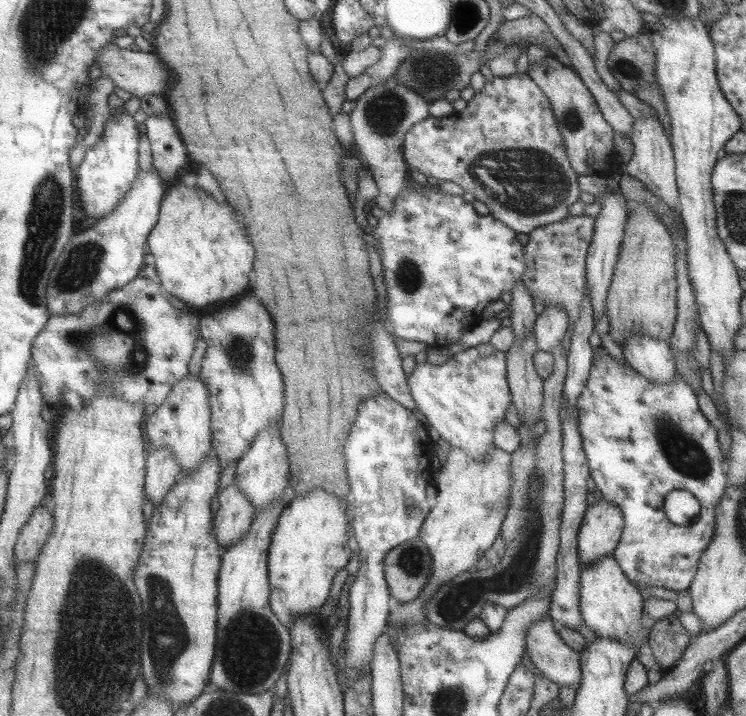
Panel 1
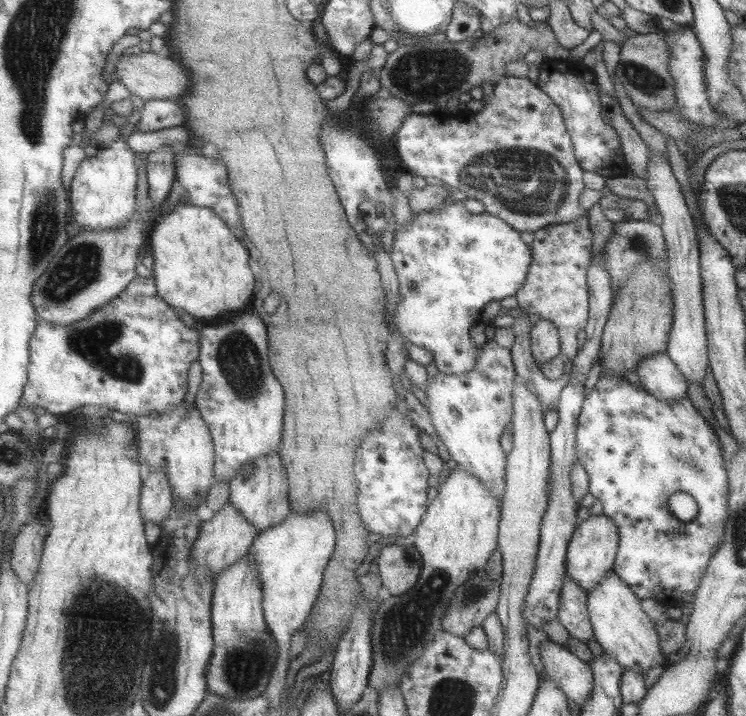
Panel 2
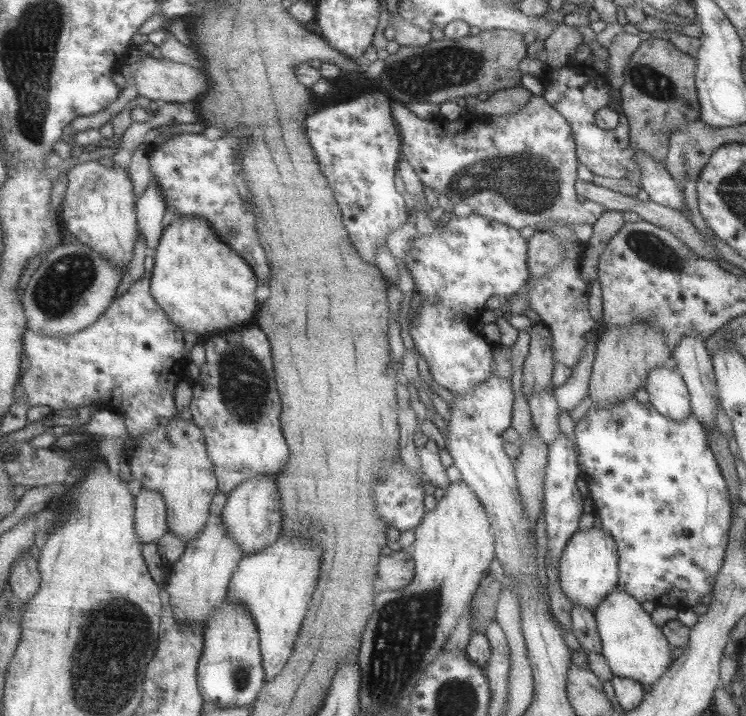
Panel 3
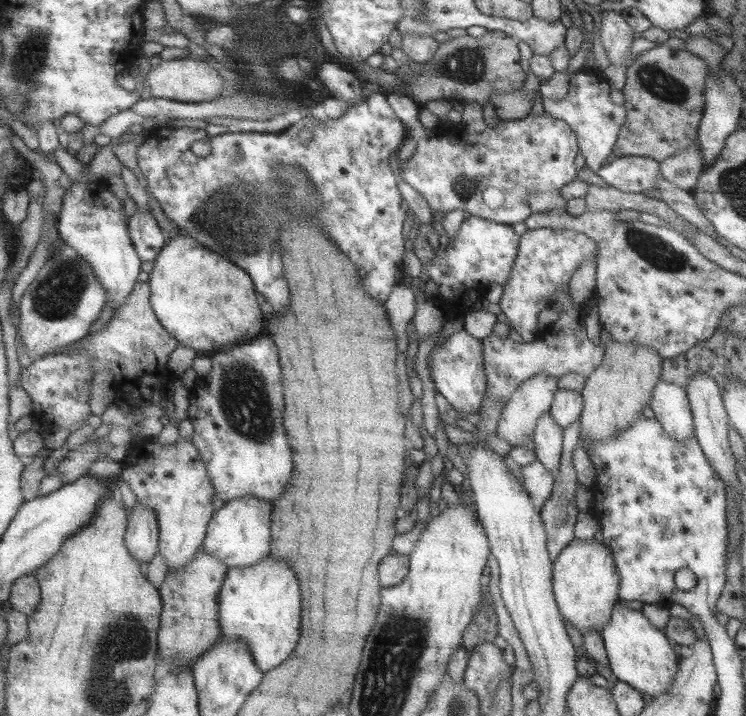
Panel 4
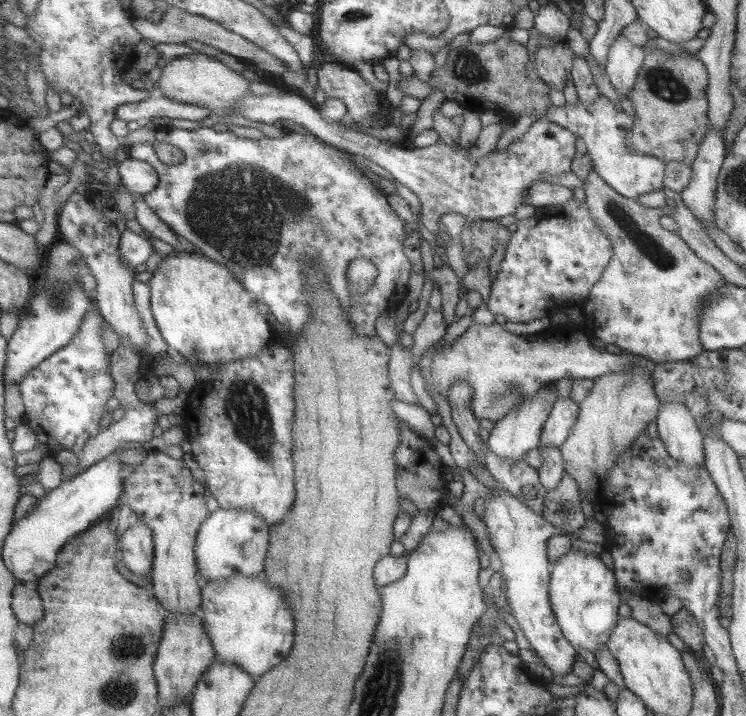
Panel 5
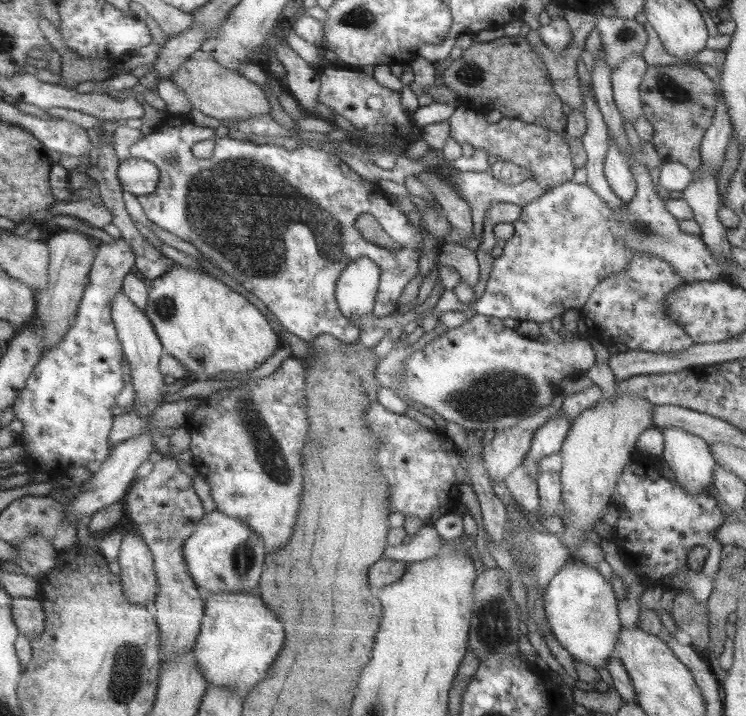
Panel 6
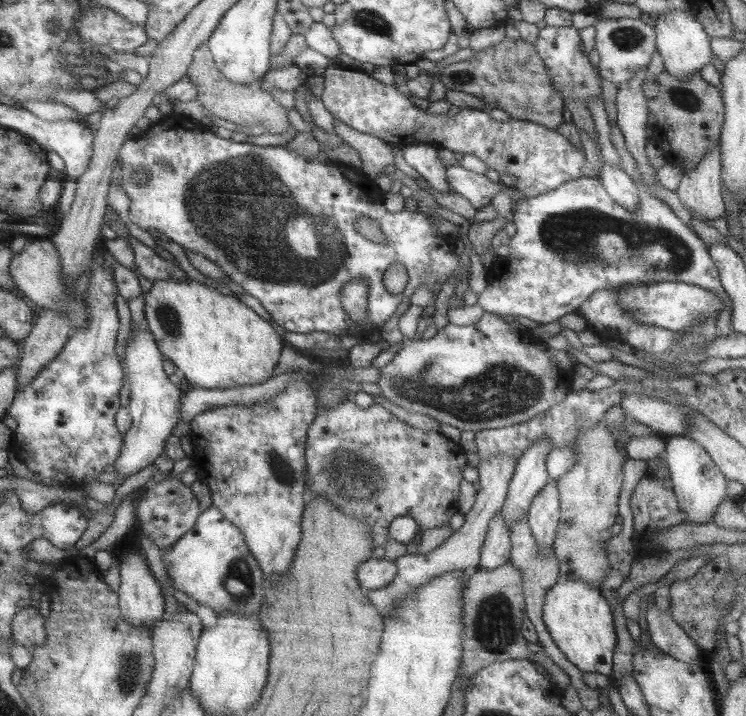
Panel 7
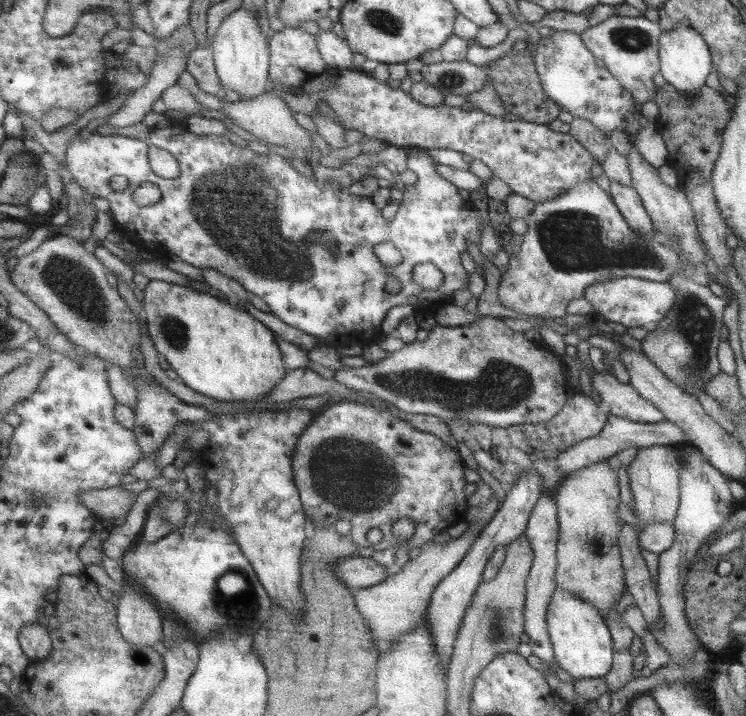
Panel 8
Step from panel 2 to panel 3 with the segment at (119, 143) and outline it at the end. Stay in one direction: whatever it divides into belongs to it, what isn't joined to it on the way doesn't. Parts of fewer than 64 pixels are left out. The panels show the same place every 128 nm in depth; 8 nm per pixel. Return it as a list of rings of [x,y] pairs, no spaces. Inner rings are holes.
[[[111,158],[73,165],[67,172],[67,180],[67,190],[60,207],[63,228],[88,244],[94,252],[107,256],[113,266],[127,272],[140,234],[135,192],[129,173],[119,168]]]

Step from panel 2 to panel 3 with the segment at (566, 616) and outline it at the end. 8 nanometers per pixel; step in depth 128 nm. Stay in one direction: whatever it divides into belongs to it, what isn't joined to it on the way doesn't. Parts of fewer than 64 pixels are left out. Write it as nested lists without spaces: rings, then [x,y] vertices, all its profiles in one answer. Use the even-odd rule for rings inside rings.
[[[572,604],[571,633],[575,636],[577,642],[588,653],[595,652],[600,654],[602,646],[596,627],[594,613],[582,606]]]

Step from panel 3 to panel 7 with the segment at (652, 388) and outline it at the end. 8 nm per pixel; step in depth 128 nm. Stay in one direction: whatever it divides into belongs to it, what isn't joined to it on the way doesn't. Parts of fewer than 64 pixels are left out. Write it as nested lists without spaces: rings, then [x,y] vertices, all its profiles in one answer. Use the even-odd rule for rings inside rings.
[[[685,435],[666,436],[666,446],[663,452],[663,458],[668,466],[669,481],[676,498],[677,506],[680,512],[686,516],[686,522],[693,524],[711,522],[717,507],[726,497],[727,479],[717,468],[717,465],[711,460],[707,452],[703,450],[703,446],[697,444],[697,442],[689,439]]]

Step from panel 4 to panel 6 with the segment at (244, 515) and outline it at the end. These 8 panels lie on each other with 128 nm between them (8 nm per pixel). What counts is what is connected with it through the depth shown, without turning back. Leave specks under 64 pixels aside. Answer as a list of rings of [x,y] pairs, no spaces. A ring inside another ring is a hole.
[[[219,510],[208,512],[198,528],[187,539],[184,546],[184,557],[189,574],[195,579],[195,583],[201,588],[207,589],[210,594],[223,592],[246,592],[247,594],[259,594],[264,566],[266,565],[266,546],[263,539],[246,523],[229,514],[223,514]]]

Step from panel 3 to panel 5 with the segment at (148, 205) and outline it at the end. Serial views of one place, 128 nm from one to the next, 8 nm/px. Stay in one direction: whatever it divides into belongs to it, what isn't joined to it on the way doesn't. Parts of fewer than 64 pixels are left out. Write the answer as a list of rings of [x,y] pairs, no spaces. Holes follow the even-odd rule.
[[[126,229],[122,232],[120,240],[120,255],[121,258],[135,270],[137,266],[146,264],[148,258],[155,253],[155,246],[151,241],[152,234],[149,235],[135,234],[131,230]]]

